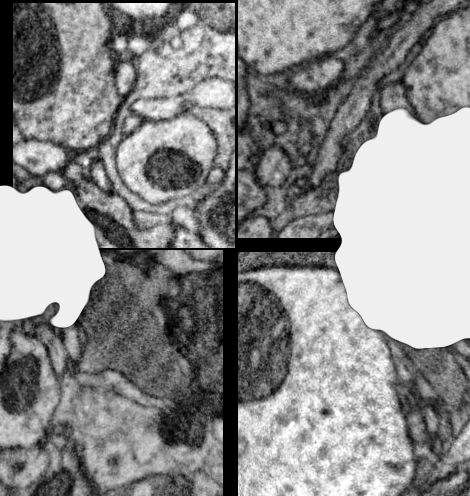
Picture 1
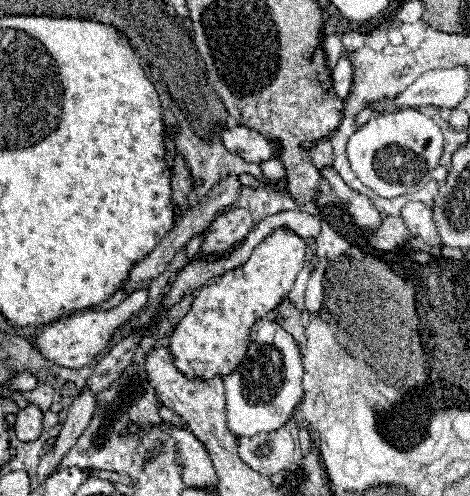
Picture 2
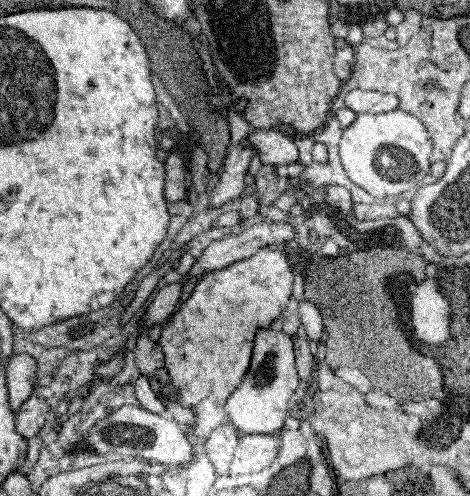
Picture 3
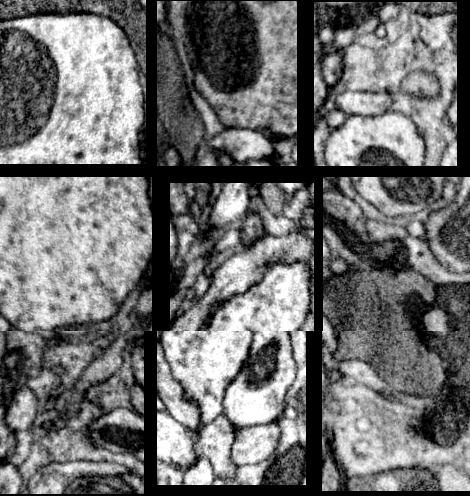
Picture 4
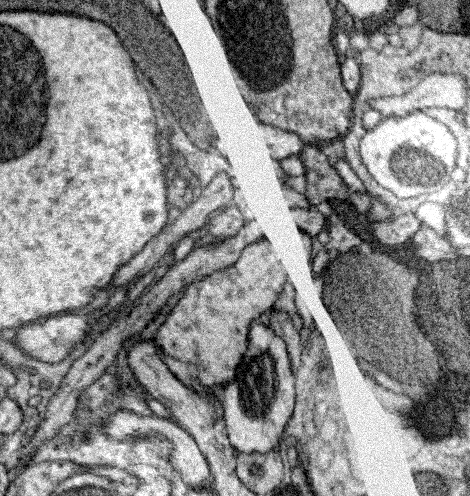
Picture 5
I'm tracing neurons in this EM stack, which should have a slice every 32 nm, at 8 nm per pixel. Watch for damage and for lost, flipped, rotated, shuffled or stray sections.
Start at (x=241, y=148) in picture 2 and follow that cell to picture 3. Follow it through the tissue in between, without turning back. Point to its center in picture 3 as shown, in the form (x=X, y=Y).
(x=272, y=148)

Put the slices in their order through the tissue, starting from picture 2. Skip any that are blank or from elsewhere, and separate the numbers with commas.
2, 5, 1, 4, 3

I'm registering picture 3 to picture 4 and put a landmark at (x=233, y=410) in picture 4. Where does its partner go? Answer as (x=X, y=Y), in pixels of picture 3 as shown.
(x=236, y=416)

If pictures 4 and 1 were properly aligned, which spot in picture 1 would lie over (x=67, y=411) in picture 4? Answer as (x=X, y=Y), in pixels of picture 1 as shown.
(x=321, y=163)

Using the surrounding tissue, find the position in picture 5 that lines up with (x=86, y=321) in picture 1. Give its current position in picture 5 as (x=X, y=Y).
(x=334, y=310)

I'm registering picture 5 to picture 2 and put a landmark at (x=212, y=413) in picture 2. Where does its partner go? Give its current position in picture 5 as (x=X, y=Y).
(x=212, y=421)

